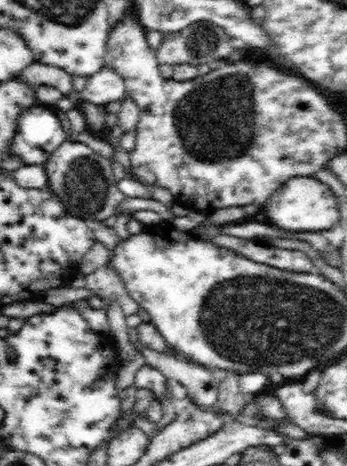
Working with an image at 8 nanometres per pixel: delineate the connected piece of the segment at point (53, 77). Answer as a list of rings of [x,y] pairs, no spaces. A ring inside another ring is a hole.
[[[35,62],[27,66],[23,74],[19,74],[19,80],[25,80],[31,85],[49,85],[59,89],[65,96],[73,94],[73,75],[55,66],[45,66],[41,62]]]

